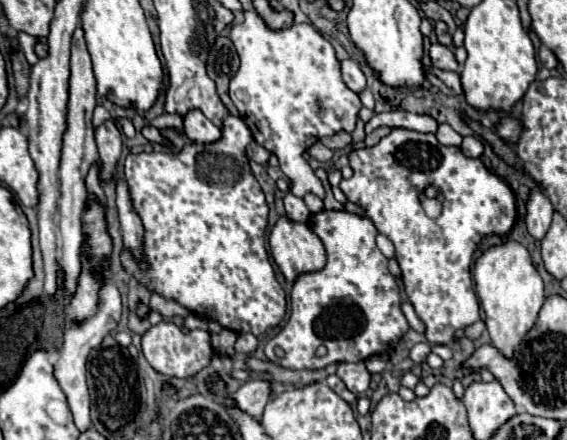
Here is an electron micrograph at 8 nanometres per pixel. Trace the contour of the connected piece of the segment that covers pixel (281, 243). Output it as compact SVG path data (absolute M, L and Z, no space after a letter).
M279 217L275 223L269 235L269 247L289 285L293 285L301 273L321 271L327 263L323 243L313 235L307 223L295 223L287 217Z

